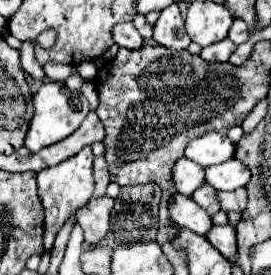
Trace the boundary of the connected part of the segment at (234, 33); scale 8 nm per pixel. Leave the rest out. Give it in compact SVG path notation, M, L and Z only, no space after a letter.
M235 19L233 27L231 27L231 31L229 31L229 39L231 39L235 45L241 45L241 43L245 43L245 41L249 39L249 29L247 29L245 21Z

